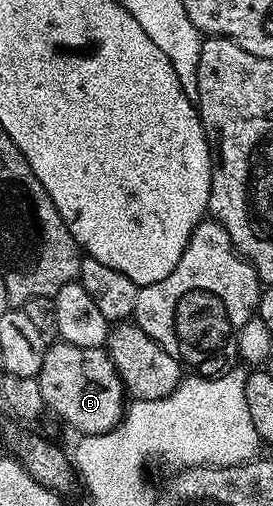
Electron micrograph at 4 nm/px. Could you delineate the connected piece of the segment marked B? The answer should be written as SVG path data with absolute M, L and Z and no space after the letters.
M51 342L36 378L46 402L46 411L55 411L68 426L78 430L79 436L108 433L122 422L128 396L120 381L120 373L116 373L116 365L112 365L112 357L105 347L84 349L80 345Z

